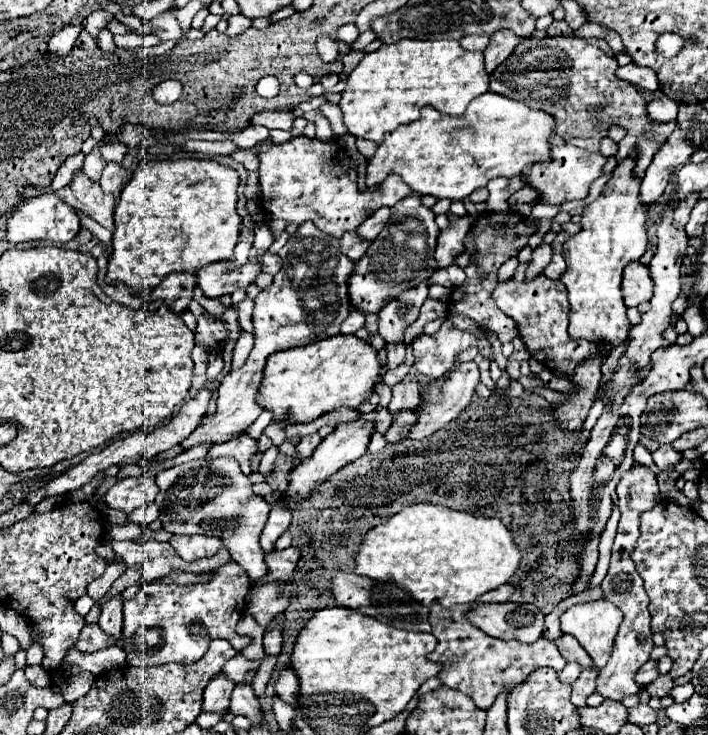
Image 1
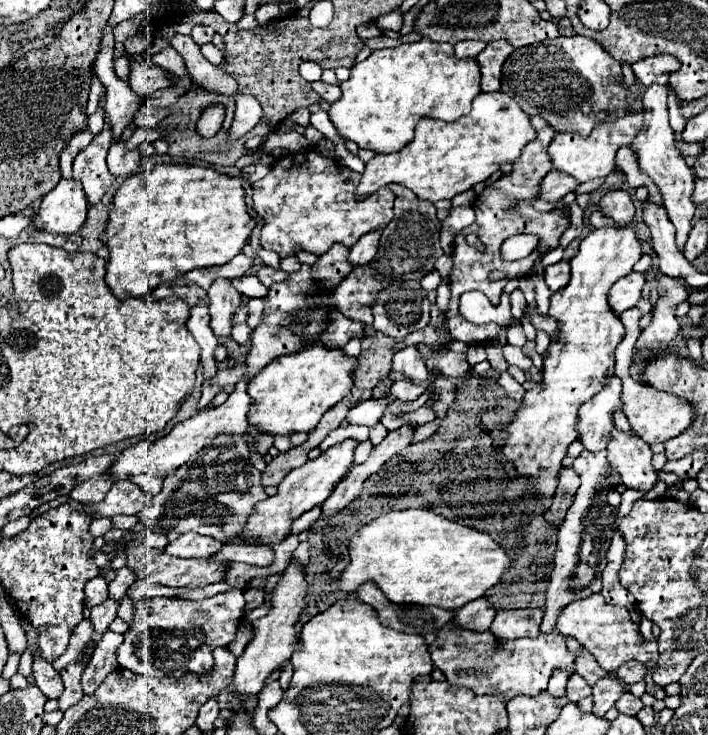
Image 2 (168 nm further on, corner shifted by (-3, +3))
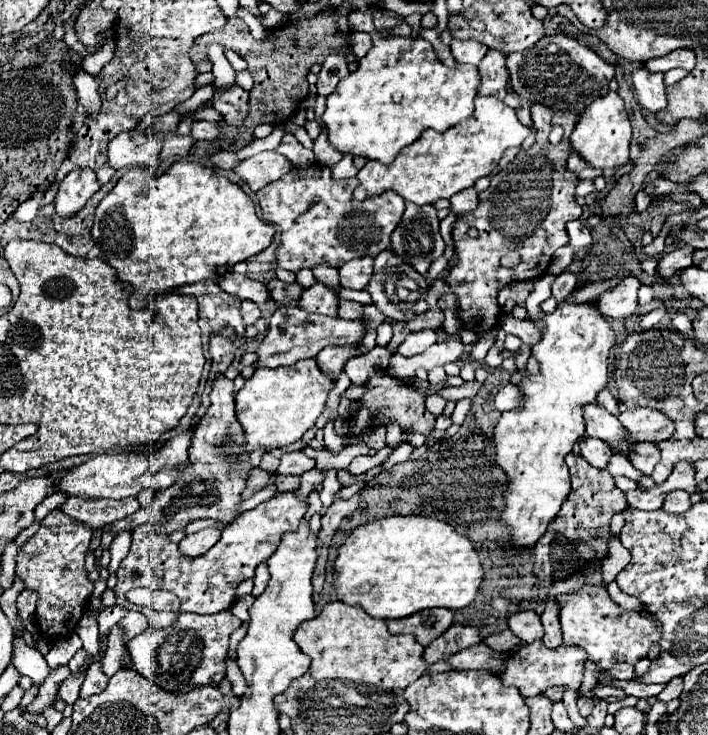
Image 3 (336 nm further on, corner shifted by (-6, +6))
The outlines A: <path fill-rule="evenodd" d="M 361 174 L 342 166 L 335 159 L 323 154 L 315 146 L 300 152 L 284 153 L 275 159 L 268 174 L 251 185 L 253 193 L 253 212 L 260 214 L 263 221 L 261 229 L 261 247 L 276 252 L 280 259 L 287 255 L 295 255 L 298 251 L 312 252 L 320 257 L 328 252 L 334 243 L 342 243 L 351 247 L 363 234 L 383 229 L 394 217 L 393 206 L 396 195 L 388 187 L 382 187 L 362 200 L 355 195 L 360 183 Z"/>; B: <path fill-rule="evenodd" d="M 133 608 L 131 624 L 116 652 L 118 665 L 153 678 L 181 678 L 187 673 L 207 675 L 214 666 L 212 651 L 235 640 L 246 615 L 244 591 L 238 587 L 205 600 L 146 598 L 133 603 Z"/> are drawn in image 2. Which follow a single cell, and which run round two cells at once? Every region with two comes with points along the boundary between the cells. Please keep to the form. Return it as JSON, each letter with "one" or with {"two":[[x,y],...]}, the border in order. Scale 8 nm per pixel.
{"A":"one","B":"one"}

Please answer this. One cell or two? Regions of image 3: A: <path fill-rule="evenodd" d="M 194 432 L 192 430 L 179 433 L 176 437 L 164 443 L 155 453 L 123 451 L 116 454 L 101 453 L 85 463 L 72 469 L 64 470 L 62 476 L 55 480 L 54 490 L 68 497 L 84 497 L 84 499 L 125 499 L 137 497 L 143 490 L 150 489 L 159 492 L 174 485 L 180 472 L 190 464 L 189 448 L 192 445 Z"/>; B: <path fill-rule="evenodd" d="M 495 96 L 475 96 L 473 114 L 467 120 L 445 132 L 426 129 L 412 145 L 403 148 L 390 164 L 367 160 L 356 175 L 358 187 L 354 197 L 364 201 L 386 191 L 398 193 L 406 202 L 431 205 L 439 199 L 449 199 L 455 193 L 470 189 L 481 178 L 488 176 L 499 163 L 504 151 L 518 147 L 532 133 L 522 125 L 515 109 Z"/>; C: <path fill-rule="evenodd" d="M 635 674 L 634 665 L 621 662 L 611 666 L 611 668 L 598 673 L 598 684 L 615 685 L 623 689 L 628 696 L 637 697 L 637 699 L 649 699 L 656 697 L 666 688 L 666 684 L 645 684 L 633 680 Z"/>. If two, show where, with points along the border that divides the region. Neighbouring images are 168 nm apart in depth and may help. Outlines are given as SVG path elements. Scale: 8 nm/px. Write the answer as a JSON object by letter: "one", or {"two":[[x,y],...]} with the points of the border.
{"A":"one","B":"one","C":{"two":[[602,671],[610,678],[632,680]]}}

